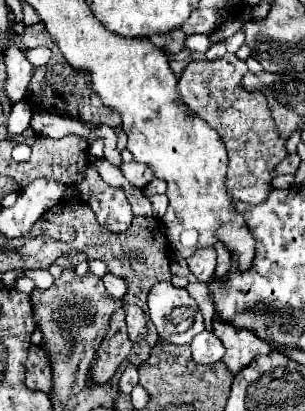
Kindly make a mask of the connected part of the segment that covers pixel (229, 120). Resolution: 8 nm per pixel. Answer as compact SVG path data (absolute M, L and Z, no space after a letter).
M224 54L216 62L194 60L186 66L180 76L178 88L182 100L198 114L204 122L216 128L228 148L228 190L230 196L244 204L262 204L274 190L272 178L276 166L288 156L286 140L278 138L278 128L266 104L262 92L248 92L242 86L242 76L248 72L246 62L238 60L236 54Z

